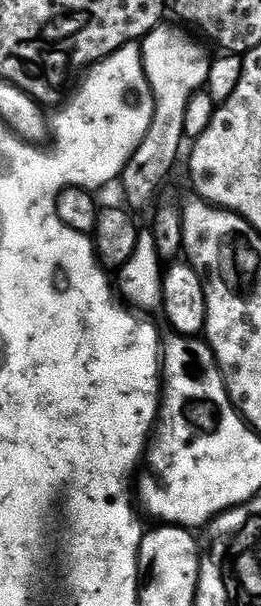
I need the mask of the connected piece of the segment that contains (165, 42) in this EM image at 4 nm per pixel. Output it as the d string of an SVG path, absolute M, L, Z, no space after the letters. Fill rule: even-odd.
M168 22L161 23L140 44L140 55L144 57L144 73L150 82L154 98L154 118L150 122L146 138L142 138L138 150L134 150L130 162L124 168L122 177L124 192L136 208L151 209L154 201L161 195L160 187L171 174L172 167L180 156L180 147L186 143L186 106L190 106L190 98L194 98L194 94L207 85L210 74L212 60L207 50L198 41L191 40L183 32L183 27L180 28L171 28Z

